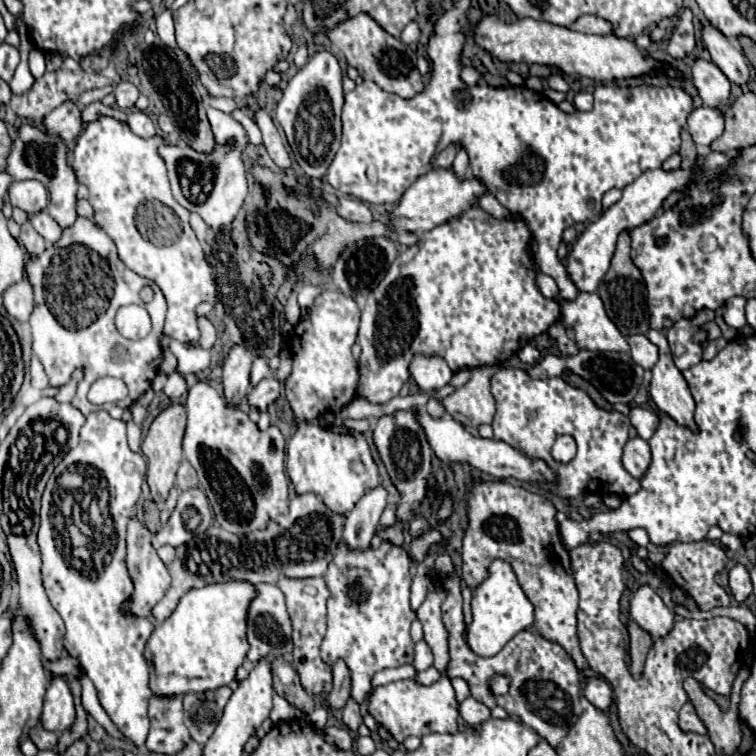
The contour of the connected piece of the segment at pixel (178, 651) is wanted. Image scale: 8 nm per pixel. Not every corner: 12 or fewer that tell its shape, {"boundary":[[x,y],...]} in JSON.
{"boundary":[[256,587],[190,589],[146,643],[150,689],[228,685]]}

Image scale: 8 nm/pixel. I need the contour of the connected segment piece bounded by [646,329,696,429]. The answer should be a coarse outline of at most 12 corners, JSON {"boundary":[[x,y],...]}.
{"boundary":[[662,331],[658,347],[650,397],[676,423],[696,429],[694,399],[676,369]]}

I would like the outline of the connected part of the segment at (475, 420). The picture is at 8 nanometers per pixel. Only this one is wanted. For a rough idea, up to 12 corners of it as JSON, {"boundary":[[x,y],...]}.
{"boundary":[[472,369],[470,381],[442,399],[466,427],[492,423],[490,377]]}

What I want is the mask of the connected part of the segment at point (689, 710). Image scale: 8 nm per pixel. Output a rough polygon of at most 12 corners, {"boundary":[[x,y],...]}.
{"boundary":[[692,703],[680,709],[680,729],[706,733]]}

